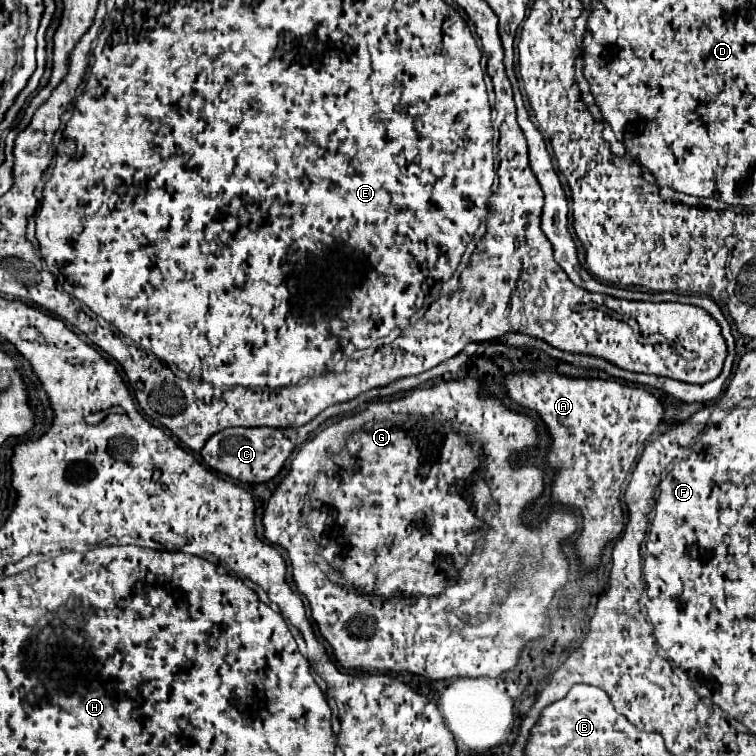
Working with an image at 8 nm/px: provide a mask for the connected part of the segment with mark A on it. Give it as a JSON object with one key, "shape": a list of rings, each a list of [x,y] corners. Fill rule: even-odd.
{"shape":[[[523,372],[523,374],[517,374],[517,376],[507,376],[507,378],[505,378],[505,388],[509,390],[509,396],[511,396],[517,404],[521,404],[521,406],[525,406],[525,408],[537,410],[539,416],[543,418],[543,422],[545,422],[551,438],[553,438],[553,446],[551,446],[551,452],[549,452],[549,456],[547,456],[547,462],[557,470],[557,478],[555,478],[555,482],[553,482],[553,500],[557,500],[559,504],[563,504],[563,506],[567,506],[567,508],[579,510],[579,514],[581,514],[581,518],[583,518],[583,530],[581,530],[581,534],[579,534],[579,538],[577,538],[577,552],[579,552],[579,558],[583,560],[583,568],[585,568],[585,570],[597,566],[603,546],[605,546],[611,538],[617,538],[617,536],[623,532],[623,526],[625,526],[625,524],[623,524],[623,508],[621,508],[621,500],[619,500],[619,496],[621,496],[621,486],[625,484],[627,474],[629,474],[631,466],[635,464],[635,460],[637,460],[637,456],[639,456],[641,444],[649,438],[649,434],[651,434],[651,432],[659,426],[659,422],[661,422],[663,408],[661,408],[659,400],[657,400],[655,396],[651,396],[651,394],[649,394],[647,390],[643,390],[643,388],[627,386],[627,384],[617,382],[617,380],[599,380],[599,378],[595,378],[595,380],[581,380],[581,378],[579,378],[579,380],[577,380],[577,378],[559,376],[559,374],[555,374],[555,372],[535,372],[535,374]]]}

